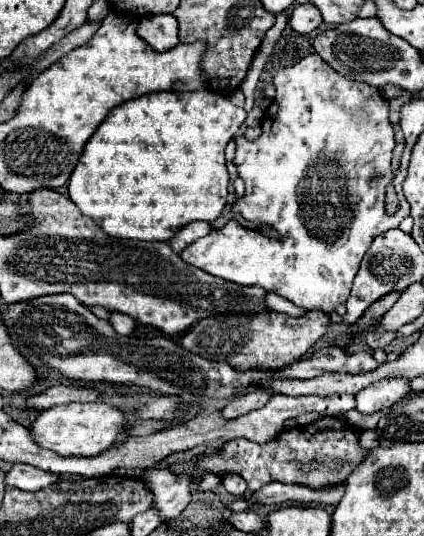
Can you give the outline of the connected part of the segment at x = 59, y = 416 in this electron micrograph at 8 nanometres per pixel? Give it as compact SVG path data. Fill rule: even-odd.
M71 402L63 406L53 406L43 410L33 422L31 422L31 436L33 440L47 450L53 450L61 456L97 456L99 452L107 450L111 444L115 444L119 438L125 438L125 424L123 424L123 412L107 406L105 402Z

